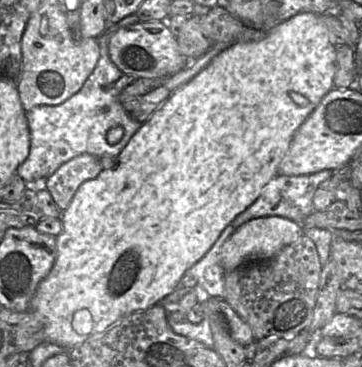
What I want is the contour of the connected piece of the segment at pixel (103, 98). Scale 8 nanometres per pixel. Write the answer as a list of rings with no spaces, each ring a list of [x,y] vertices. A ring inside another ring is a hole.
[[[125,18],[116,24],[108,25],[106,31],[98,38],[98,63],[76,94],[59,105],[39,105],[26,112],[30,129],[30,151],[27,159],[17,168],[17,174],[25,182],[47,180],[63,163],[83,153],[98,158],[105,155],[117,157],[141,128],[143,123],[134,119],[119,101],[120,92],[133,83],[136,77],[123,73],[109,54],[109,36],[122,26],[126,26]],[[117,126],[123,127],[124,135],[118,143],[111,145],[107,140],[107,133]]]

